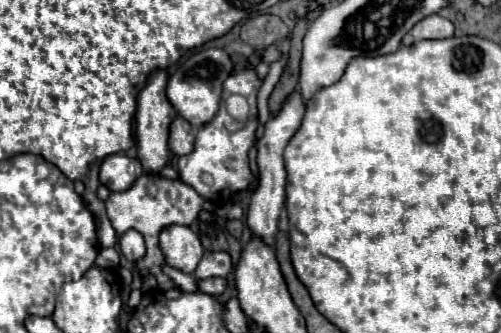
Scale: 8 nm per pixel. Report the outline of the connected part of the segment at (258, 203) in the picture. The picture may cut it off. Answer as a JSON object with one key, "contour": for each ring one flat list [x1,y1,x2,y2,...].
{"contour":[[294,90,286,102,282,104,280,112,270,118,264,124,264,134,258,140,256,148,258,148,258,172,260,172,260,186,258,190,252,194,250,200,250,210,248,210,248,226,252,230,254,236,260,236,266,244,272,244,274,234,278,230,278,218,280,218,280,210,284,206,284,188,286,188,286,168,284,168,284,148,288,144,288,140,296,134,300,122,304,116,304,102,302,102,302,94,298,94,298,90]]}

